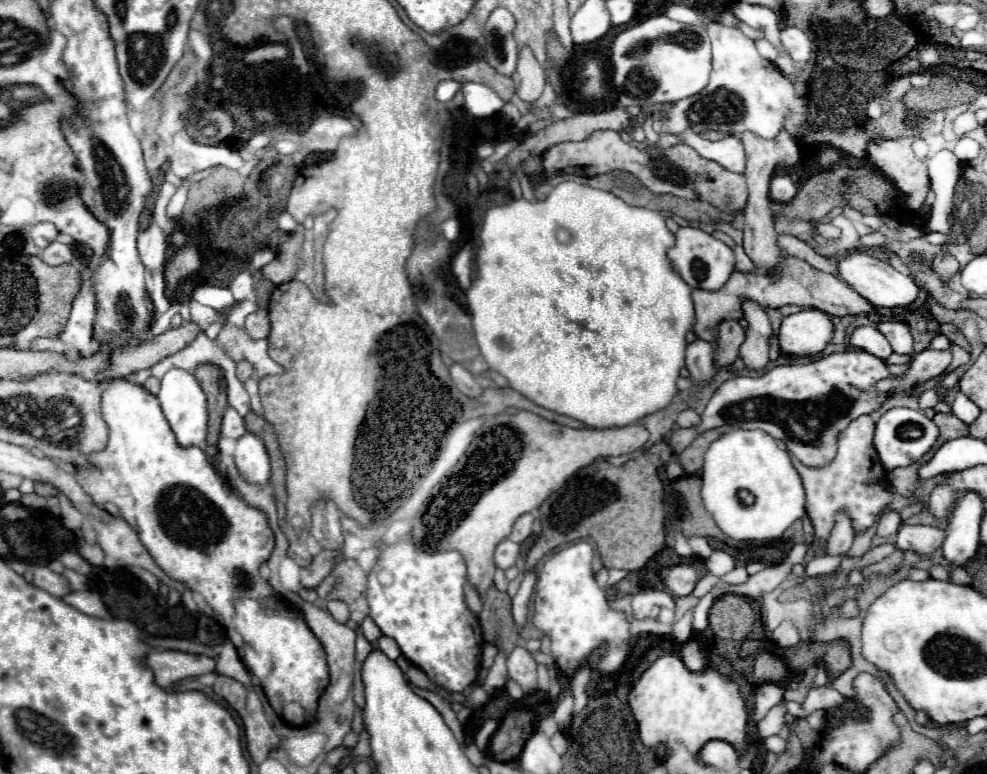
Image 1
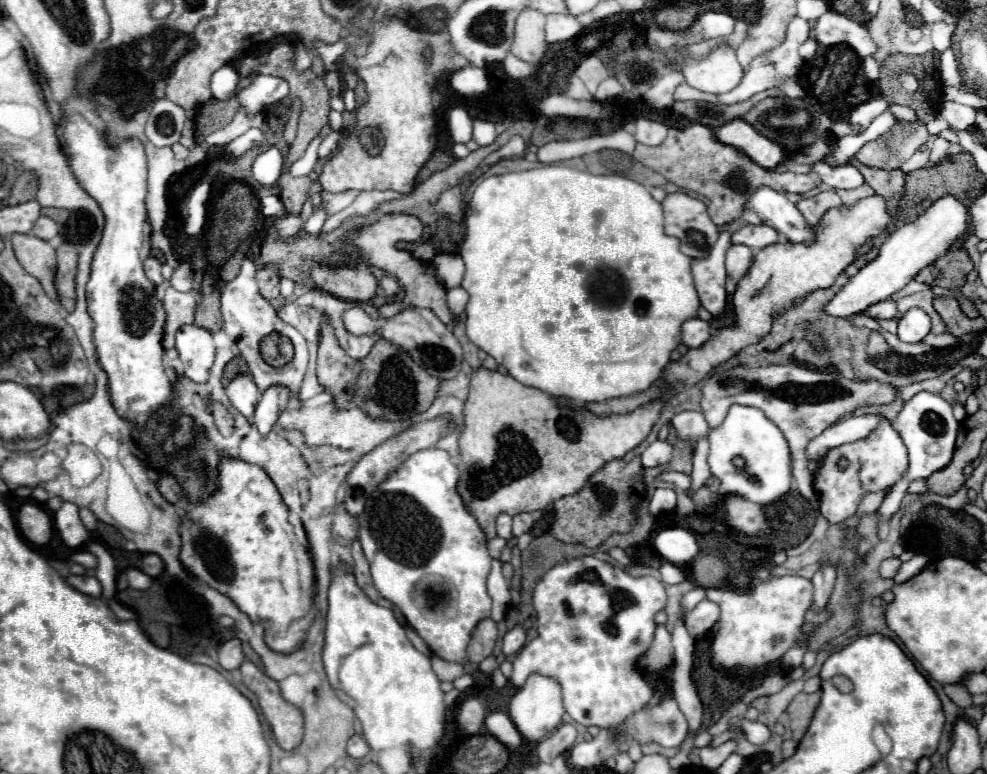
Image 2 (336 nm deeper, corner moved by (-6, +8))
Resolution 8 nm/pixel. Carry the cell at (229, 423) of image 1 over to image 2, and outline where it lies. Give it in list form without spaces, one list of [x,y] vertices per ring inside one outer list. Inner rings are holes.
[[[242,372],[238,374],[228,386],[226,386],[226,394],[228,400],[232,402],[232,406],[244,414],[246,418],[250,418],[254,414],[254,408],[260,400],[260,390],[256,388],[252,374],[250,372]]]

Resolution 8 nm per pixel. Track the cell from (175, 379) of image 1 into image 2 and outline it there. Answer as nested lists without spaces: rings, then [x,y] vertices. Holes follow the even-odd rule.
[[[186,324],[176,334],[176,348],[180,352],[182,372],[194,382],[206,382],[216,354],[212,334],[196,324]]]

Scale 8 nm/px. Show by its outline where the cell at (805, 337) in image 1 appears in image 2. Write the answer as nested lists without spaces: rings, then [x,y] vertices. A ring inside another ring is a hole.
[[[948,194],[944,198],[938,198],[914,222],[900,224],[892,234],[884,238],[878,256],[872,262],[868,262],[856,276],[852,276],[848,284],[834,296],[834,300],[826,306],[826,312],[832,316],[850,318],[858,312],[864,312],[870,304],[888,300],[892,294],[902,290],[910,280],[914,280],[914,276],[922,268],[930,266],[940,256],[944,256],[950,250],[950,246],[968,232],[970,224],[968,206],[970,202],[966,198]]]

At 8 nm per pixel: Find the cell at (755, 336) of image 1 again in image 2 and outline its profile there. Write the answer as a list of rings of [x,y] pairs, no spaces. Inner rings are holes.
[[[730,244],[728,252],[726,252],[726,290],[728,294],[732,294],[736,290],[738,280],[744,276],[744,272],[748,272],[750,264],[752,264],[752,256],[754,252],[744,246],[744,244]]]

